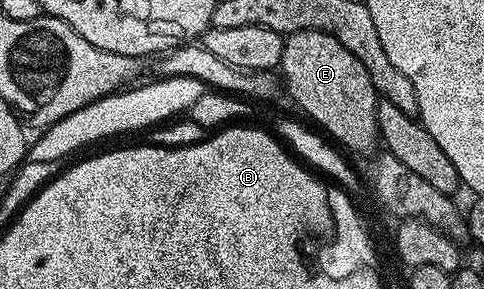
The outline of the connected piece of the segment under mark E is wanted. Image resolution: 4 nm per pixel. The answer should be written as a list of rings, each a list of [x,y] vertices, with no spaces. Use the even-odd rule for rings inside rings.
[[[301,30],[285,35],[280,78],[291,100],[339,147],[347,146],[354,154],[366,154],[374,145],[379,145],[376,120],[380,101],[378,93],[374,91],[368,68],[364,68],[364,64],[360,64],[360,60],[356,60],[340,40],[336,40],[336,36],[319,30]]]

